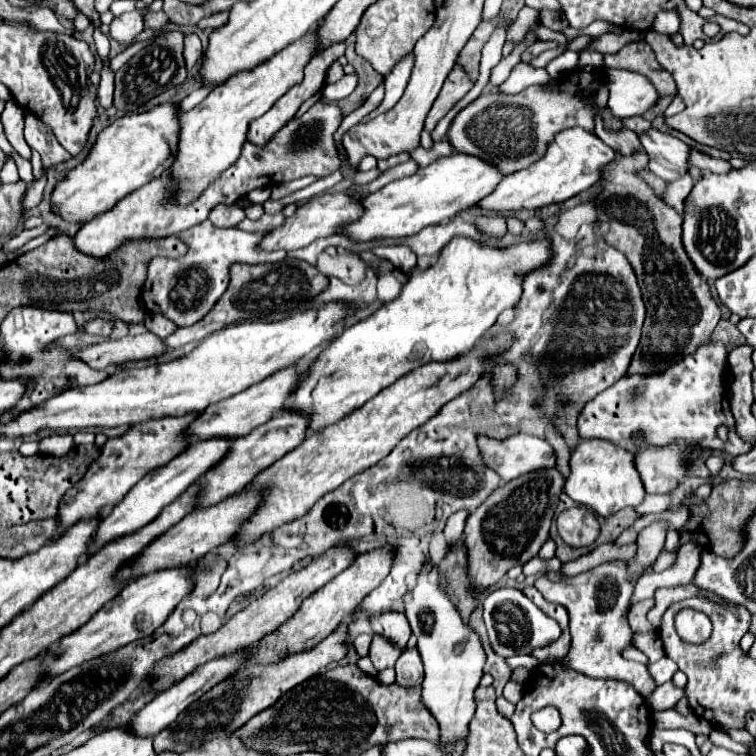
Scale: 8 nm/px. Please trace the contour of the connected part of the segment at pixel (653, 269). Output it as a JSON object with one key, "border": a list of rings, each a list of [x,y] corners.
{"border":[[[644,150],[634,154],[634,158],[618,156],[610,166],[602,166],[602,180],[598,180],[600,192],[592,198],[594,206],[598,206],[596,222],[610,226],[604,234],[606,242],[626,254],[646,300],[642,338],[626,374],[654,374],[654,370],[666,370],[666,366],[672,366],[682,356],[712,340],[720,320],[720,308],[712,300],[708,284],[700,278],[684,252],[680,214],[658,198],[638,176],[646,166],[648,156]]]}

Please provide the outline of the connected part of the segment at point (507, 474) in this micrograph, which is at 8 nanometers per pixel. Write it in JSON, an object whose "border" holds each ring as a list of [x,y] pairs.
{"border":[[[480,434],[476,442],[482,462],[498,472],[502,482],[510,482],[538,468],[554,466],[552,446],[538,436],[512,434],[510,438],[496,440]]]}

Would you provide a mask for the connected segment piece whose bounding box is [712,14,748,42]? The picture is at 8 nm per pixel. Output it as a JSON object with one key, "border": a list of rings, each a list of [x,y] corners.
{"border":[[[716,14],[716,24],[720,24],[720,26],[722,26],[722,30],[720,30],[720,34],[718,34],[716,38],[712,38],[712,42],[714,42],[714,40],[720,40],[720,38],[722,38],[724,34],[728,34],[728,32],[748,34],[748,26],[744,26],[742,22],[730,20],[730,18],[726,18],[726,16],[720,16],[720,14]]]}

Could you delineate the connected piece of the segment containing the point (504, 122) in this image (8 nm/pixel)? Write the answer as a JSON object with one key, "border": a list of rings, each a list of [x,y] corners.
{"border":[[[572,70],[562,76],[558,88],[530,86],[522,90],[522,94],[498,94],[498,88],[492,88],[486,94],[480,94],[474,102],[470,102],[462,112],[456,114],[448,128],[448,142],[454,152],[478,156],[484,162],[490,162],[500,170],[502,176],[522,170],[542,154],[546,154],[546,146],[554,142],[554,136],[568,128],[584,128],[594,132],[596,114],[600,112],[602,122],[610,126],[610,130],[622,130],[622,120],[614,118],[608,108],[600,108],[596,104],[596,92],[600,88],[600,72],[586,74],[586,70]]]}

